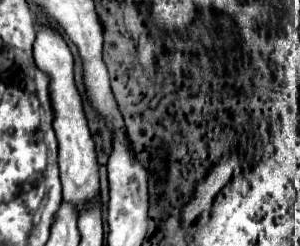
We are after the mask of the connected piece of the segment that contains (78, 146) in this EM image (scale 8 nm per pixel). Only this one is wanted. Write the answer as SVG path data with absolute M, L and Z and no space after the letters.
M37 21L37 37L33 45L33 59L35 65L47 73L51 81L51 107L55 109L53 129L59 141L59 169L61 169L61 183L63 183L63 199L73 203L77 211L81 205L99 193L99 173L97 173L97 159L95 159L95 145L87 129L85 113L81 95L73 81L73 57L71 51L55 25L47 25L47 21Z

